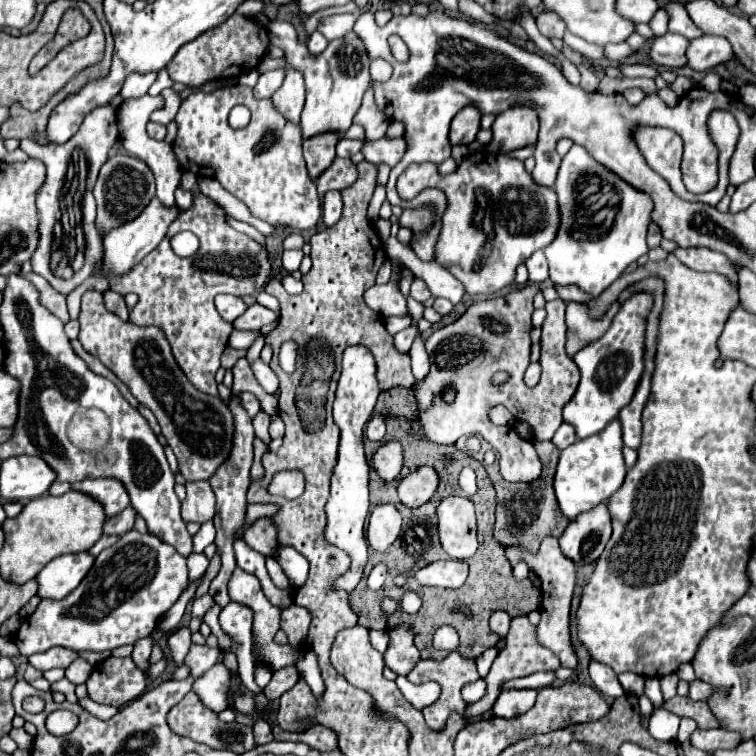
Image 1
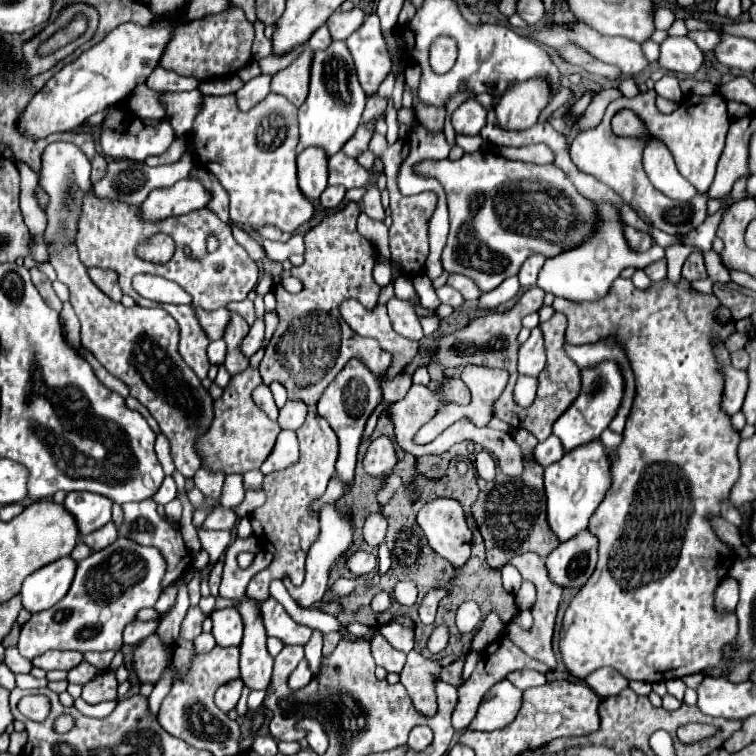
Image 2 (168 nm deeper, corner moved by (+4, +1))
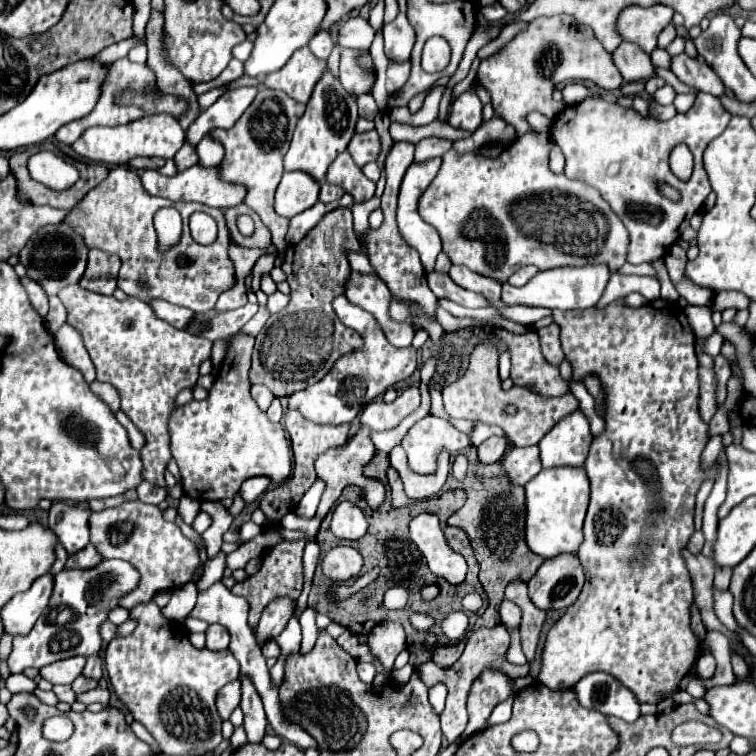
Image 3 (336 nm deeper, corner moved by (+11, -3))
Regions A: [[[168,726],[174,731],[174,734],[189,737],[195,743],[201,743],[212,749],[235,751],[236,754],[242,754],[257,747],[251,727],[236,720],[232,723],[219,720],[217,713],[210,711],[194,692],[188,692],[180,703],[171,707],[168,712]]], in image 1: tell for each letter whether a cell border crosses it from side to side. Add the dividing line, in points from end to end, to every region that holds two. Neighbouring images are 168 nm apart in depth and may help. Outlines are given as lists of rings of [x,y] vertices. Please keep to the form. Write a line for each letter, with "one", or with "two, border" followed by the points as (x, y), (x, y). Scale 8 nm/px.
A: one

